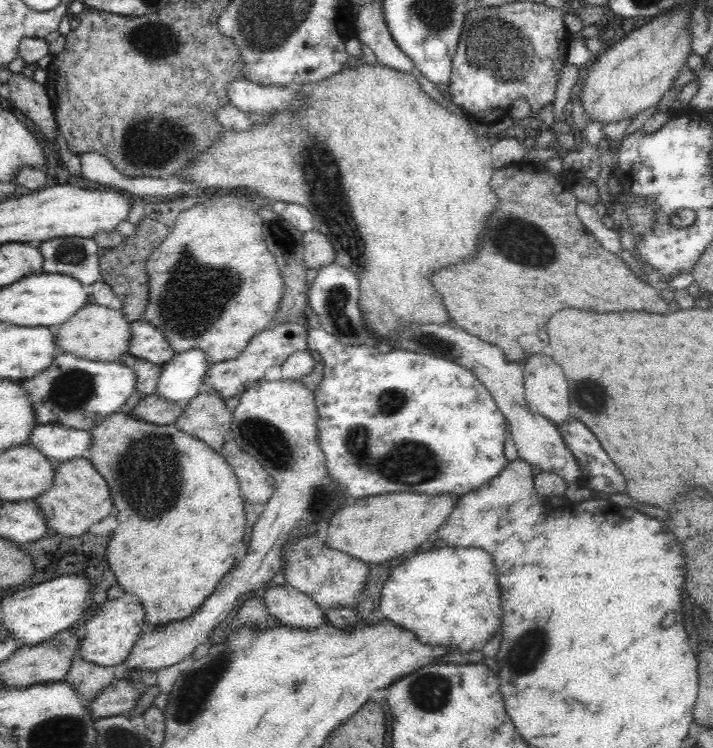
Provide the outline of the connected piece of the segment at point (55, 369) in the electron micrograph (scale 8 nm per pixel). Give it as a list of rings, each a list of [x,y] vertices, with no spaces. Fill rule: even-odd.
[[[58,353],[41,373],[20,382],[34,409],[38,425],[67,426],[90,431],[109,414],[120,412],[135,389],[135,374],[118,361],[96,362],[74,354]]]

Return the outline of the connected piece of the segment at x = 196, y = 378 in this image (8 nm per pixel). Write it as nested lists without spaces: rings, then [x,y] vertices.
[[[199,348],[176,353],[172,360],[161,365],[155,393],[164,401],[187,404],[204,389],[202,378],[211,364]]]

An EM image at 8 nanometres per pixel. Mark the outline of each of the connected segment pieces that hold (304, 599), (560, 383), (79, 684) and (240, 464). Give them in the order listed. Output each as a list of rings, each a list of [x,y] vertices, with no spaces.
[[[288,584],[269,587],[263,597],[266,608],[283,625],[315,629],[327,621],[312,597]]]
[[[550,351],[533,354],[522,361],[524,373],[524,394],[526,403],[532,412],[540,413],[554,424],[560,424],[570,418],[570,396],[566,377],[558,363],[553,361]]]
[[[78,650],[73,654],[70,668],[64,677],[64,681],[73,688],[75,697],[83,706],[87,706],[102,689],[110,686],[115,680],[114,667],[86,662],[82,660]]]
[[[231,437],[223,444],[222,453],[237,476],[244,500],[252,505],[266,504],[273,494],[275,482],[260,462],[246,454]]]

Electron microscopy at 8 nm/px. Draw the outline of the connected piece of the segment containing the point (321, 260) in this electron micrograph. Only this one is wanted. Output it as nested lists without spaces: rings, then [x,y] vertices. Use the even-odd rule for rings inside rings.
[[[315,229],[303,233],[302,244],[308,269],[320,271],[335,262],[334,247],[325,234]]]

